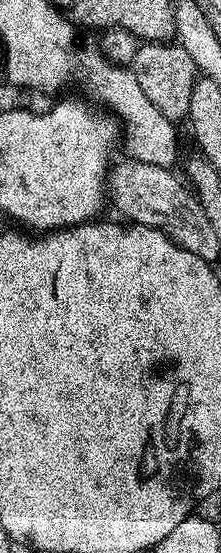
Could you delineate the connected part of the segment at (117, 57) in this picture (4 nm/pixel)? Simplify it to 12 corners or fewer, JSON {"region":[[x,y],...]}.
{"region":[[106,29],[79,77],[113,111],[130,160],[174,170],[176,122],[128,67],[138,38]]}

